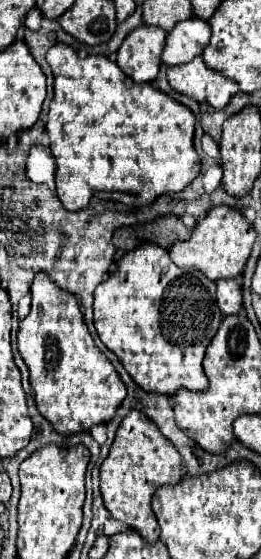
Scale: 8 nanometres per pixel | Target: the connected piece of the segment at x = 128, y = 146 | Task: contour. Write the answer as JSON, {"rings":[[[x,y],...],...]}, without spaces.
{"rings":[[[55,43],[47,51],[47,63],[55,75],[55,97],[49,105],[49,123],[45,129],[51,139],[51,153],[57,161],[57,197],[65,209],[79,211],[87,207],[91,197],[135,207],[149,205],[159,195],[183,191],[199,175],[201,163],[193,149],[195,115],[189,107],[159,91],[151,83],[135,83],[109,57],[81,57],[65,43]]]}

